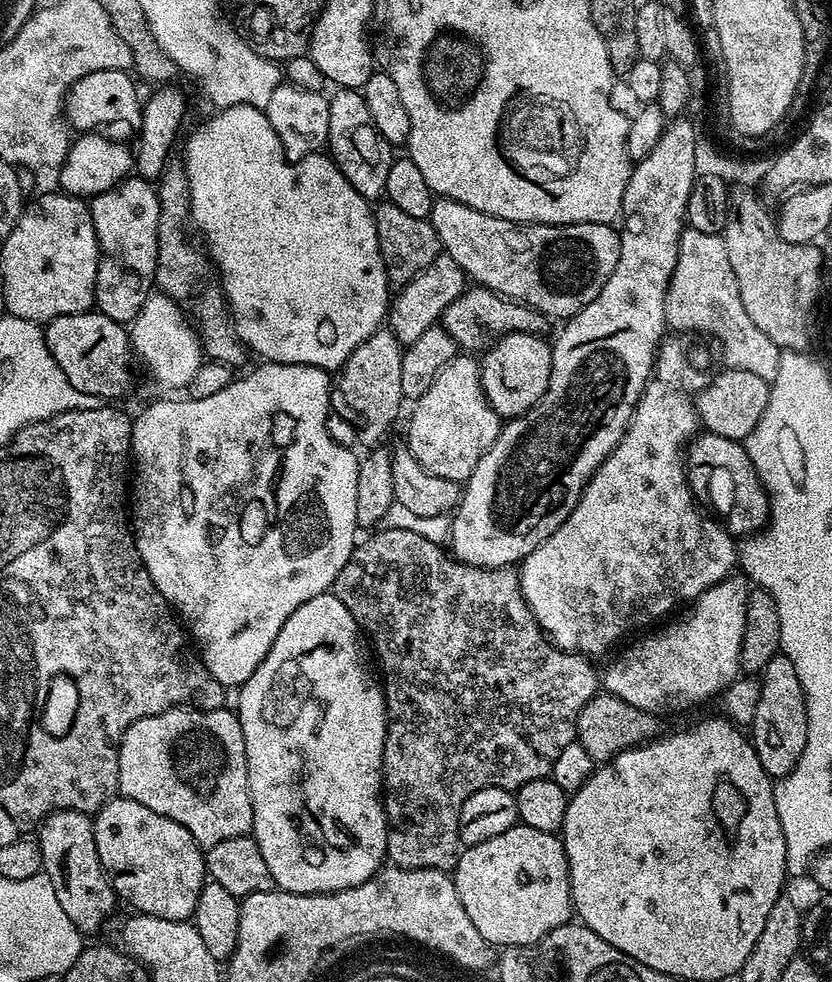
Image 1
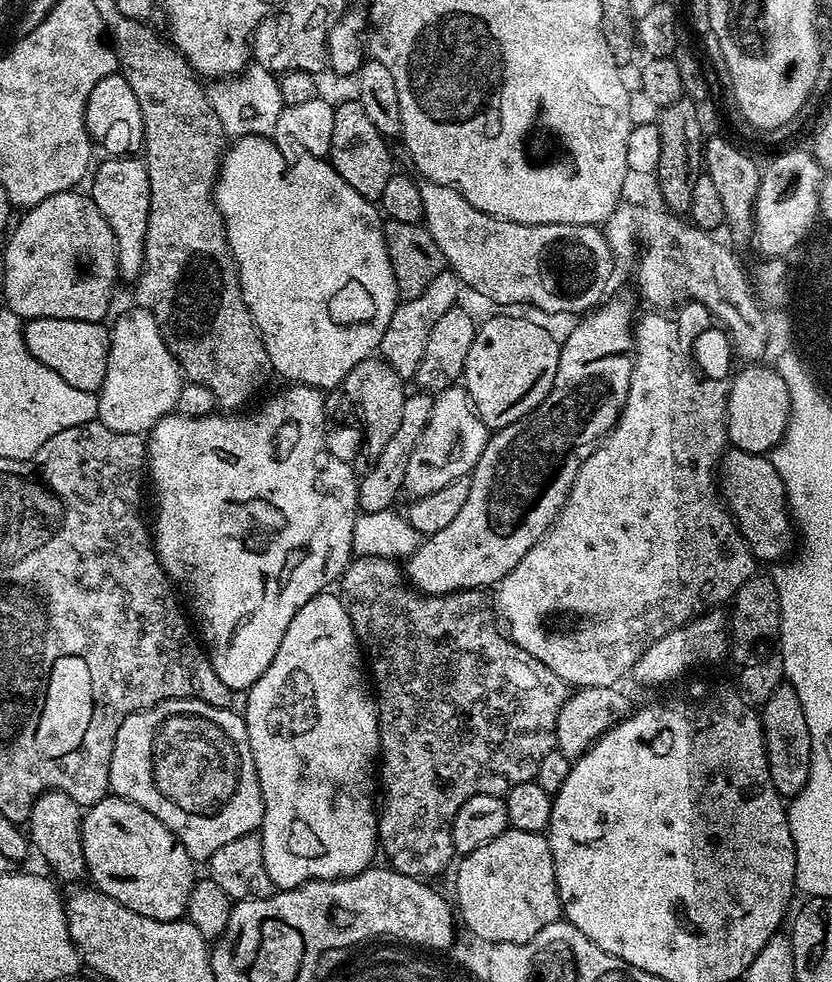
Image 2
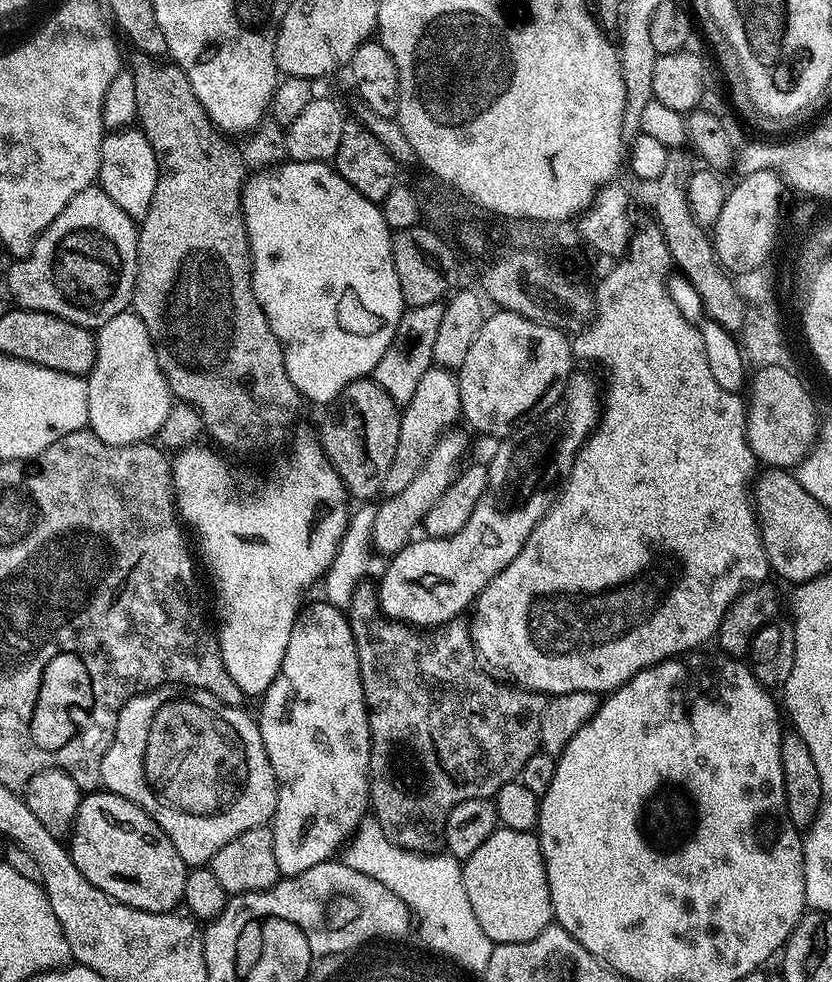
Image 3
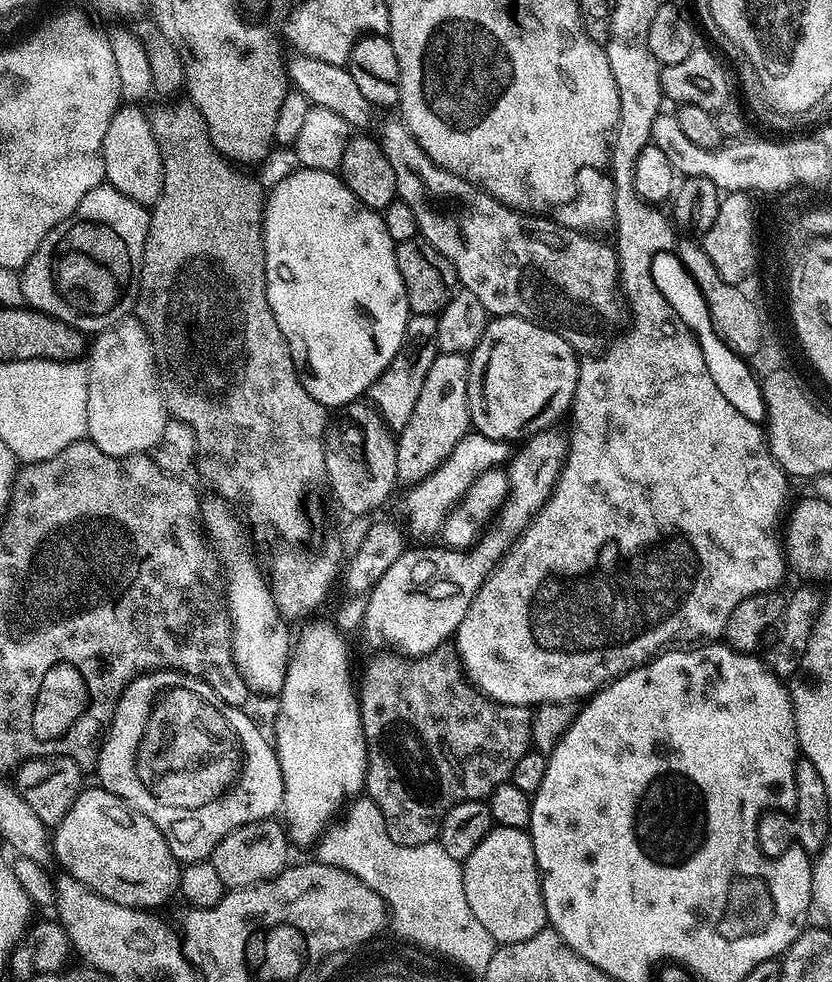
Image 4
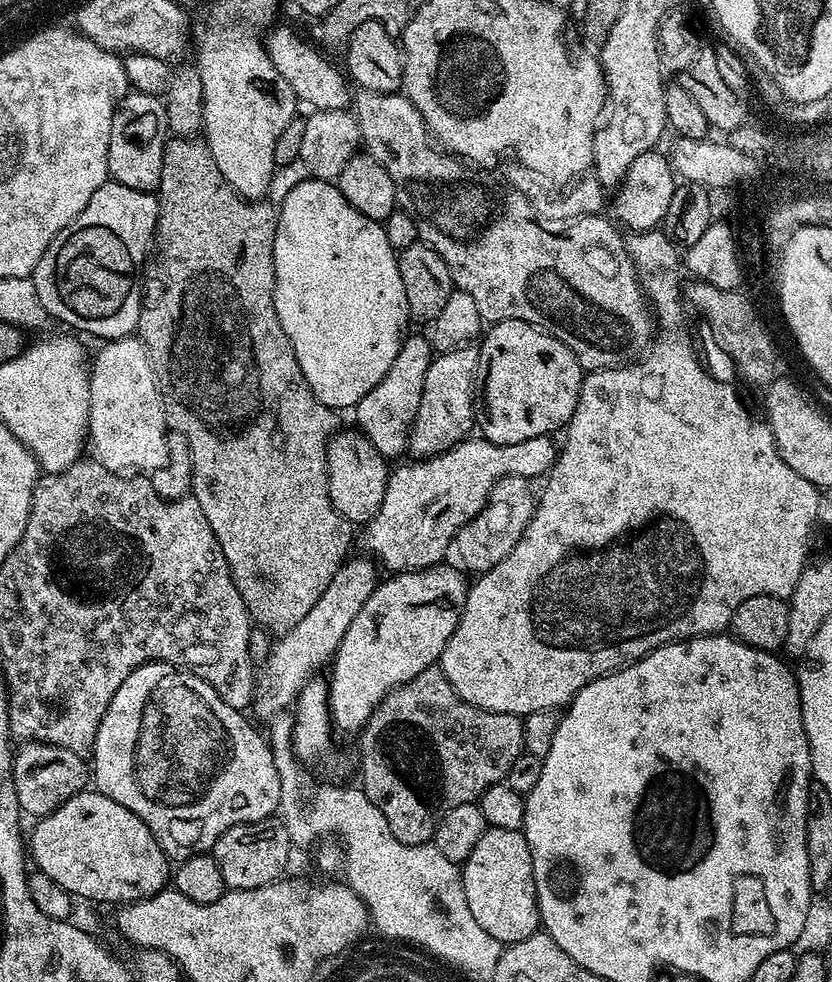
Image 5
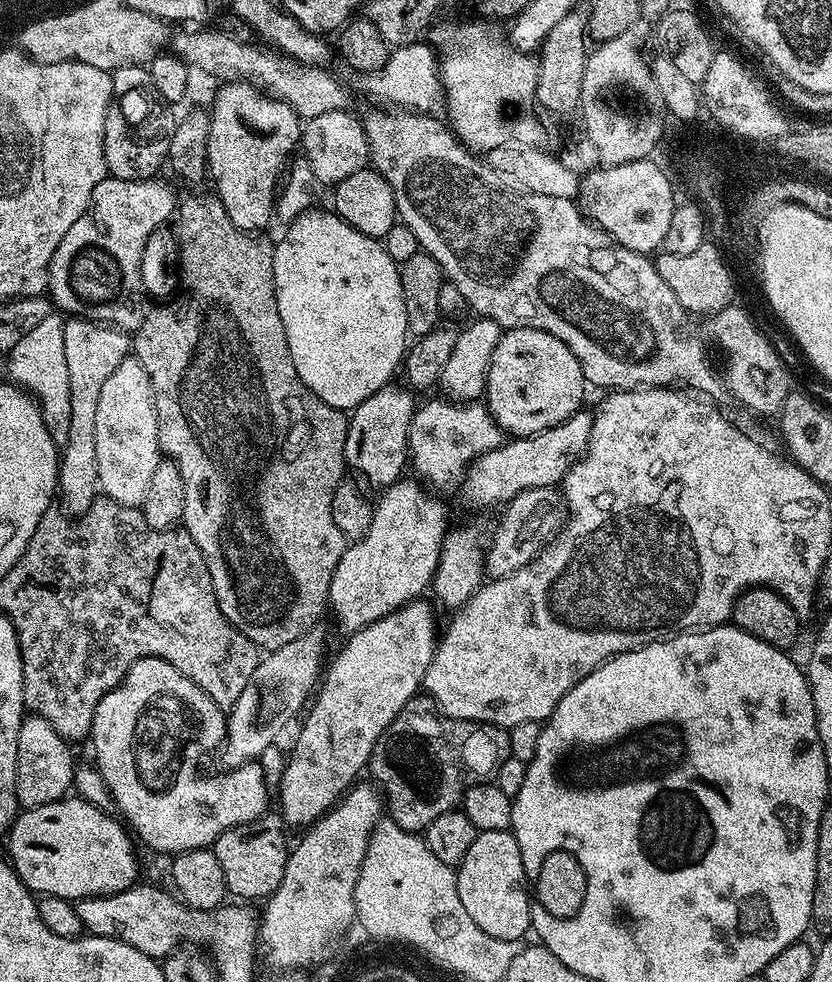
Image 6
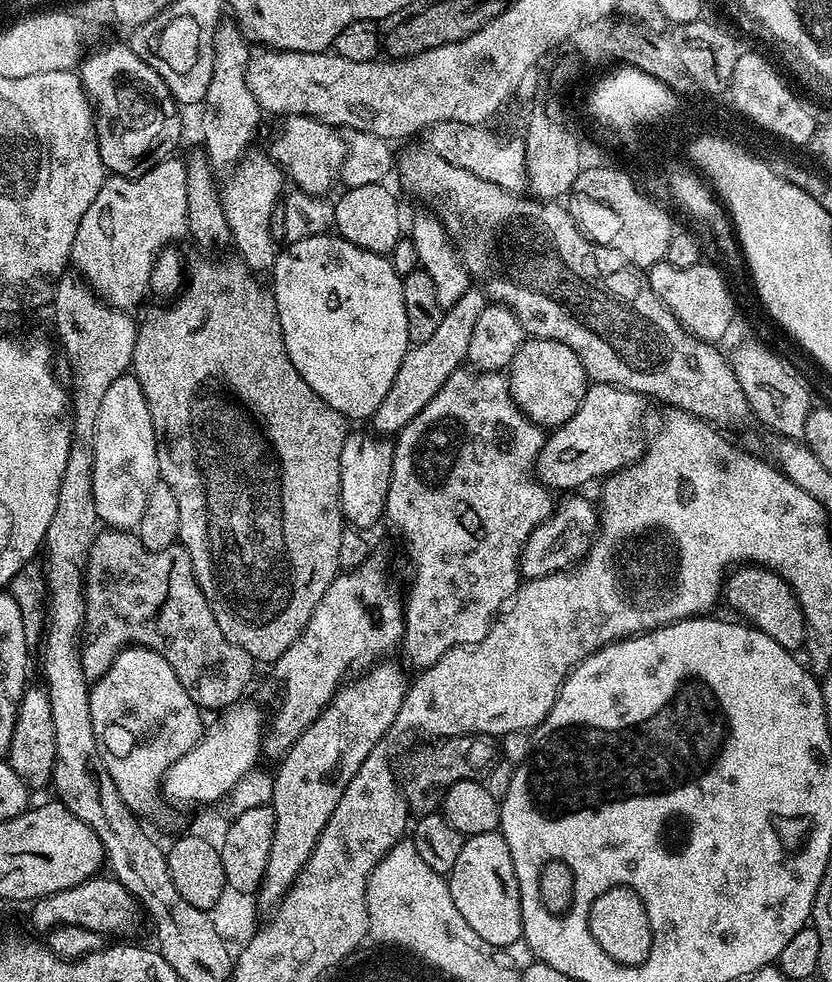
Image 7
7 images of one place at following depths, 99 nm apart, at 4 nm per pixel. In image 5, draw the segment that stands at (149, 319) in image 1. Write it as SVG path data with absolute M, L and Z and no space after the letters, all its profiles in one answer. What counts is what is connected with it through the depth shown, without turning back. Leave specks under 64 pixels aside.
M135 335L107 341L88 373L88 431L95 459L111 472L150 474L166 462L164 402L146 346Z

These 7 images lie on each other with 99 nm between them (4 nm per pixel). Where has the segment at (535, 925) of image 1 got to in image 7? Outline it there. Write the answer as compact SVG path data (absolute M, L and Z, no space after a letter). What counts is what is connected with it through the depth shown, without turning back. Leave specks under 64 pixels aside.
M499 831L467 837L462 851L458 853L458 859L454 861L454 870L447 873L446 879L450 898L454 898L454 906L458 906L458 914L466 918L466 922L474 930L474 934L478 934L478 938L486 938L490 946L505 948L523 937L520 887L514 870L514 858L510 858L510 846L506 846L506 838L501 836Z

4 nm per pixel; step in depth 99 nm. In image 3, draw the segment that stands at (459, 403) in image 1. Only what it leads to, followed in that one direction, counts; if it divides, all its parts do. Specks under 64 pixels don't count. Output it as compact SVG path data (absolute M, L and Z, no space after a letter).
M448 430L440 436L436 444L433 445L428 456L424 458L424 464L406 486L396 496L390 496L379 501L376 517L374 518L374 530L372 538L377 549L380 548L387 554L401 552L413 539L412 531L419 529L424 522L424 515L432 509L446 494L446 490L454 483L458 473L461 471L462 463L460 459L464 456L464 451L468 448L468 440L460 432Z

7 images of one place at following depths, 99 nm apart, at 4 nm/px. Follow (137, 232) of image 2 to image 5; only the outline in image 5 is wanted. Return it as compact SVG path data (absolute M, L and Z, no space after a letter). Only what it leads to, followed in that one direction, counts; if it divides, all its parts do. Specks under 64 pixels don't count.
M132 90L120 101L110 126L108 151L108 175L115 183L143 192L155 193L159 189L167 123L161 97Z

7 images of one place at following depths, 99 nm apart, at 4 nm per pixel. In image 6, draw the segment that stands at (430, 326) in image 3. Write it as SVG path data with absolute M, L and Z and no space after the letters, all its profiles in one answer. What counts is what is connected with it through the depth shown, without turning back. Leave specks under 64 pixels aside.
M389 382L374 394L370 394L366 402L351 409L348 416L344 463L351 471L353 468L360 472L359 479L365 485L373 484L376 490L389 488L395 480L401 479L403 472L400 471L406 468L410 460L408 435L418 400L411 396L413 393L407 387L404 388L399 388L396 382Z

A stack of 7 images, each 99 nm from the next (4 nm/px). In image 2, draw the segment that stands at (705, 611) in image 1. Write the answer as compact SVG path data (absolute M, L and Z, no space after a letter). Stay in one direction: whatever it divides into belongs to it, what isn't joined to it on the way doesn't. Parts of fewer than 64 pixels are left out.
M709 610L658 638L644 651L642 658L638 658L630 673L631 679L636 679L648 688L660 688L663 684L682 679L691 668L718 663L730 648L730 620L722 613L720 610Z

